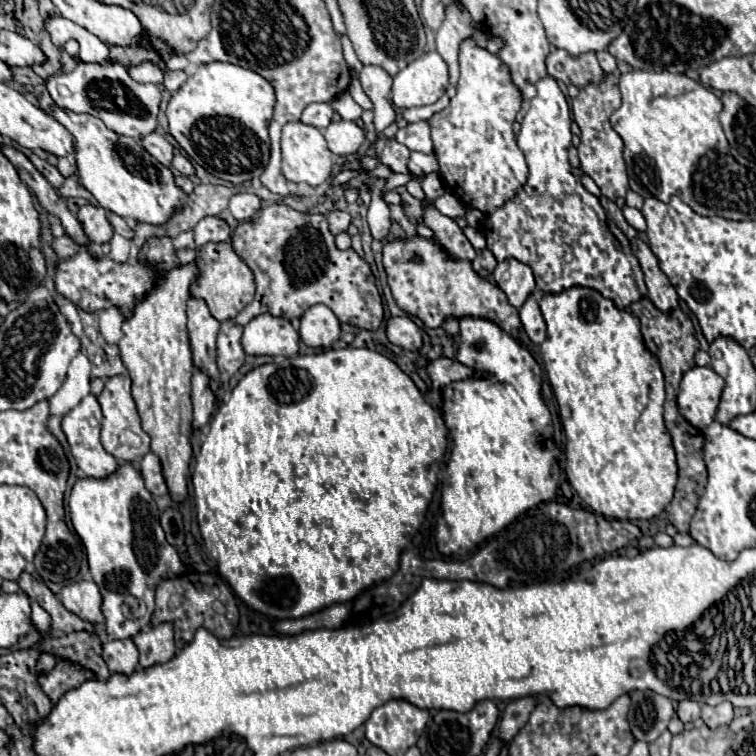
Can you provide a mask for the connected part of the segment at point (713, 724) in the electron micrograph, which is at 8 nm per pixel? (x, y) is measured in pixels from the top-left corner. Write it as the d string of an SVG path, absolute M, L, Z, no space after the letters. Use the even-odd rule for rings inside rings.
M721 703L717 707L709 707L709 705L703 705L701 707L701 719L711 729L729 725L733 721L733 715L735 715L733 713L733 705L729 705L729 703Z

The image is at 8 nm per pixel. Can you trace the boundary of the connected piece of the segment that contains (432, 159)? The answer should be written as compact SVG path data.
M411 153L409 157L409 171L413 175L427 175L427 173L433 173L433 171L439 171L439 161L437 161L437 155L431 153Z

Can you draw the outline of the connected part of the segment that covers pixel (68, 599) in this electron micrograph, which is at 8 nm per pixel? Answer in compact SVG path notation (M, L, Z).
M79 581L73 585L67 585L59 593L61 603L71 613L79 615L85 621L91 623L103 623L105 617L101 613L101 593L93 581Z

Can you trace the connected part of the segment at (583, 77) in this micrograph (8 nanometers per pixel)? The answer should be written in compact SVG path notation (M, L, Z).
M563 49L549 53L547 73L553 79L563 81L565 85L573 83L575 87L585 87L589 81L597 81L597 77L605 75L601 65L597 63L595 53L583 53L579 57L573 57Z

